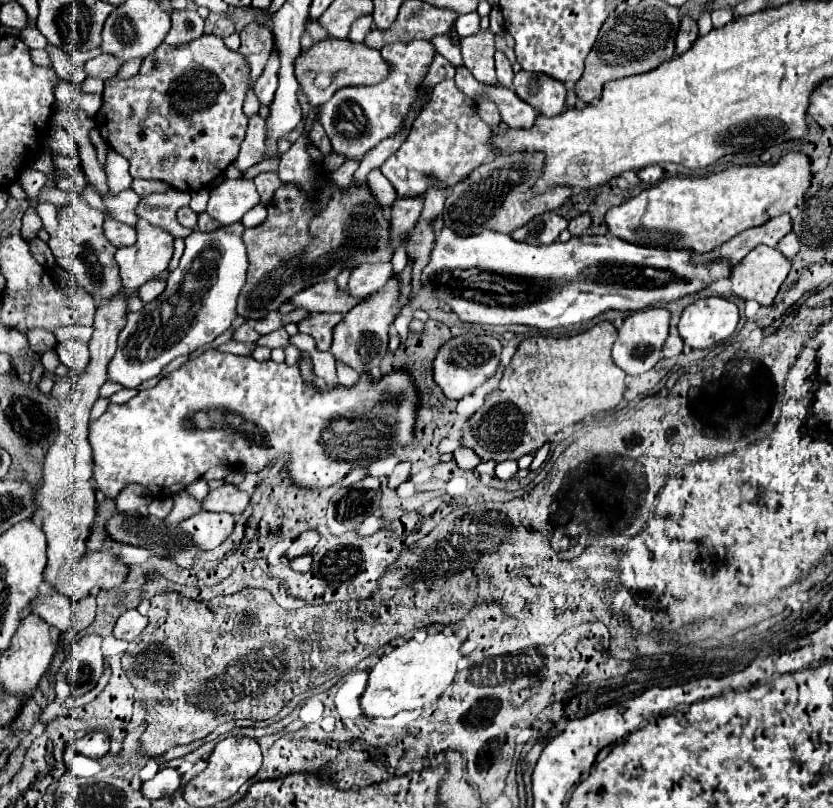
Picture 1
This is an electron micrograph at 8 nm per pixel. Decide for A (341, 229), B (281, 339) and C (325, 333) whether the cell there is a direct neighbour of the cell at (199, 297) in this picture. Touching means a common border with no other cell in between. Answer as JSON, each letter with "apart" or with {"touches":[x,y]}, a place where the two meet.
{"A":{"touches":[245,272]},"B":"apart","C":"apart"}

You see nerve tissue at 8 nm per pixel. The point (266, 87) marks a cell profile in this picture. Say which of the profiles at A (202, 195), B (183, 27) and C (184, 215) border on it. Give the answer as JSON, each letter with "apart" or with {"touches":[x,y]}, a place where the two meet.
{"A":"apart","B":"apart","C":"apart"}

